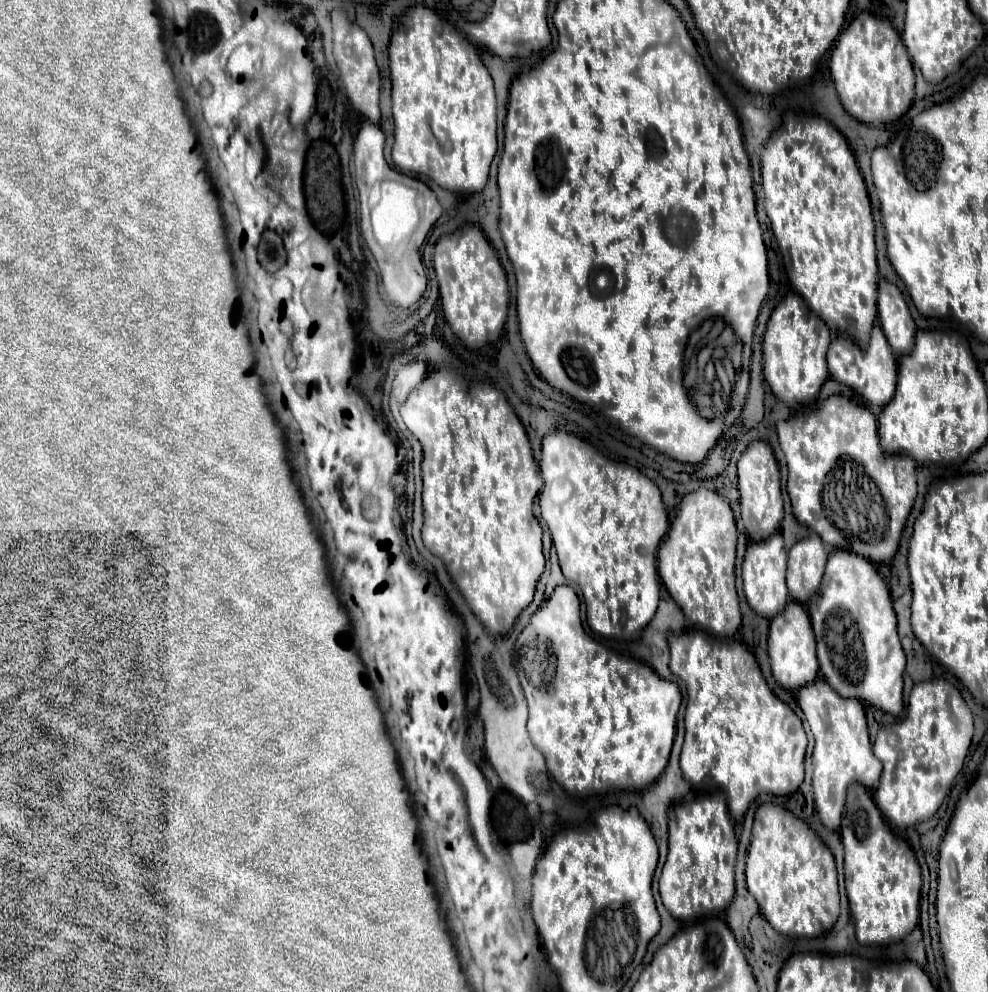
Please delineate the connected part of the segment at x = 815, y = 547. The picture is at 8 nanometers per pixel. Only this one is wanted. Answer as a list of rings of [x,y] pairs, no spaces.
[[[812,532],[792,546],[788,552],[788,572],[786,584],[790,590],[790,598],[798,604],[806,604],[812,594],[818,592],[824,568],[828,560],[828,546]]]

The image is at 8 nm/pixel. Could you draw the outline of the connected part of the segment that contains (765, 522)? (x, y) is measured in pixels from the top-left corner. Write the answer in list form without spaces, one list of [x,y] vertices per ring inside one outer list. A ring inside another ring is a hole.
[[[764,440],[752,442],[738,460],[738,490],[742,504],[742,520],[748,536],[754,542],[766,540],[772,536],[782,522],[782,490],[780,490],[780,472],[772,448]]]

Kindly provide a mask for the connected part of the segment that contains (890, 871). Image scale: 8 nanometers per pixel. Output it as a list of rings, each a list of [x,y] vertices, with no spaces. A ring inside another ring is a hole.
[[[852,784],[846,796],[840,836],[844,844],[844,876],[850,914],[860,944],[888,944],[908,936],[918,924],[922,874],[906,840],[896,836],[880,816],[876,802],[862,784]]]

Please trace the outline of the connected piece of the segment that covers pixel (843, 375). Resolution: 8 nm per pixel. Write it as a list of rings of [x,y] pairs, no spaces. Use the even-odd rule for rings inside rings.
[[[878,324],[874,326],[870,344],[866,348],[860,348],[854,340],[848,340],[848,336],[836,336],[828,350],[828,368],[836,382],[856,388],[858,394],[862,394],[862,398],[874,406],[888,404],[892,392],[896,390],[896,358],[892,348],[888,348],[888,340],[884,340],[884,332],[880,332]]]

